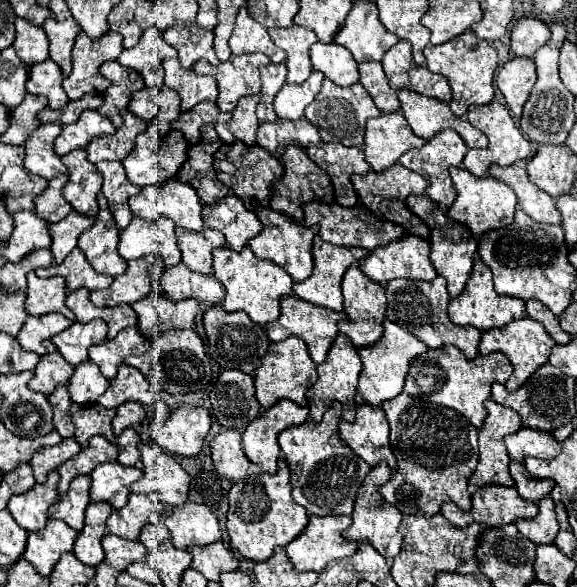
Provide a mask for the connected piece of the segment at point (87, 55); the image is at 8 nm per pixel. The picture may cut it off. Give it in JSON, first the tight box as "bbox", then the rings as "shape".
{"bbox":[64,32,122,100],"shape":[[[86,32],[76,36],[72,50],[72,72],[64,78],[64,90],[70,100],[78,100],[84,94],[104,94],[108,80],[100,74],[100,66],[106,60],[116,60],[122,52],[122,36],[118,32],[106,32],[92,40]]]}

